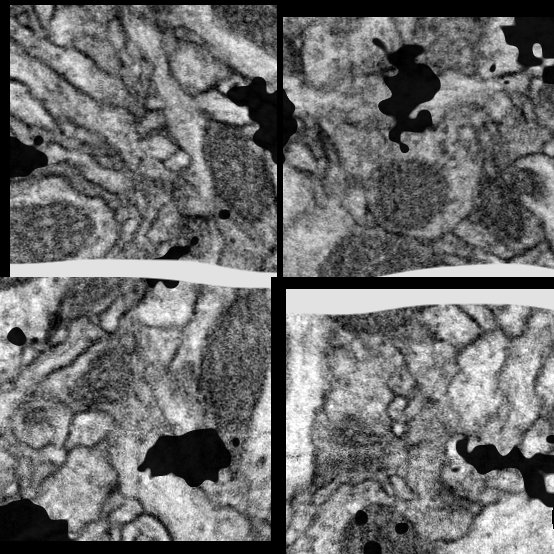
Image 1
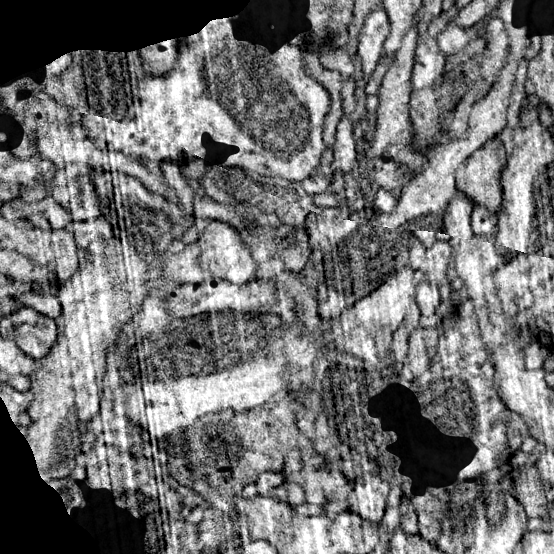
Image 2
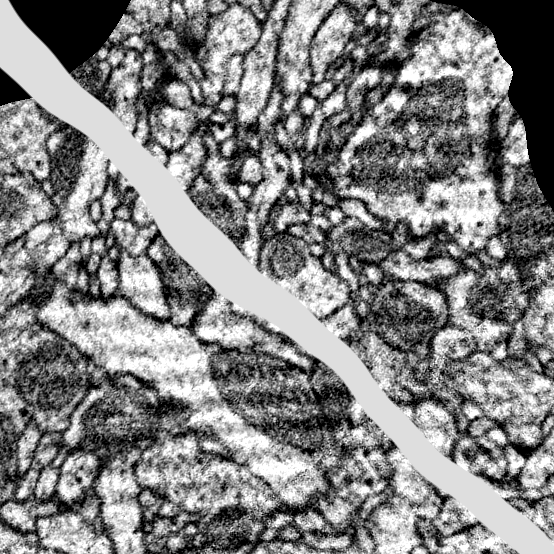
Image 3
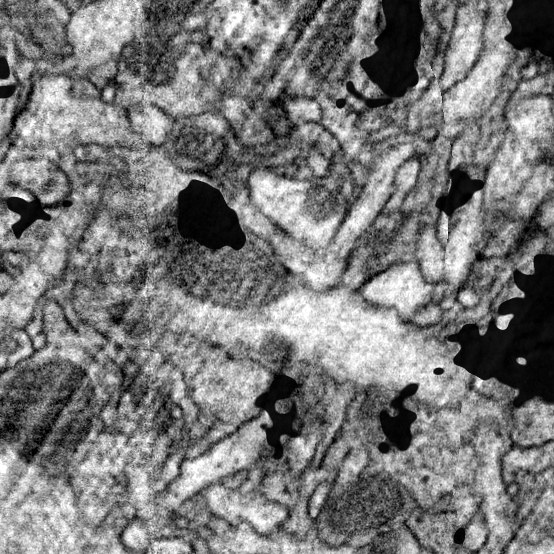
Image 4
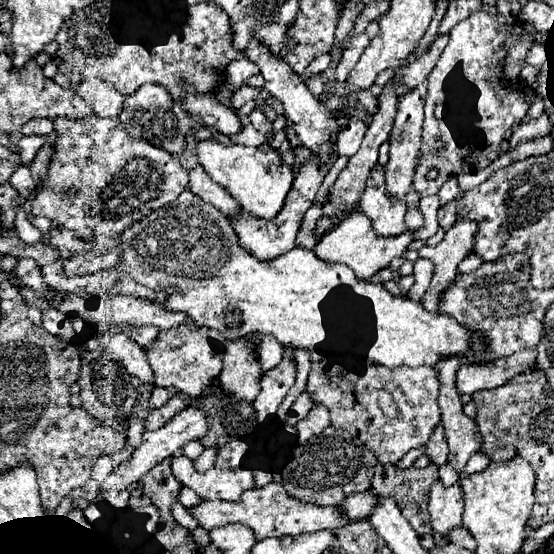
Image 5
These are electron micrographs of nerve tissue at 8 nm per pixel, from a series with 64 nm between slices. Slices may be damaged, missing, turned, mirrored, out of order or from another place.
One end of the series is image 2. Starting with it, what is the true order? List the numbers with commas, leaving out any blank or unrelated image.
2, 1, 3, 4, 5

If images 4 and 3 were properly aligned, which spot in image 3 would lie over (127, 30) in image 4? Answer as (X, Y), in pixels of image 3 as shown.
(531, 301)

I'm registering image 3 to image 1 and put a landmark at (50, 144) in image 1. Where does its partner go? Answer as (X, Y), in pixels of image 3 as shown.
(330, 97)

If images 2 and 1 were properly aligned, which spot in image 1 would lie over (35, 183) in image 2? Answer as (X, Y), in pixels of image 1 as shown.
(14, 458)

